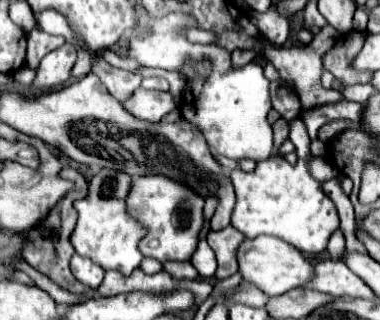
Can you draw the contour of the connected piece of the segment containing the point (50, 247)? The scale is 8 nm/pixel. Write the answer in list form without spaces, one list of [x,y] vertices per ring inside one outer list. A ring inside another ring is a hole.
[[[65,167],[65,169],[61,171],[61,177],[73,181],[75,187],[73,187],[73,191],[69,191],[69,193],[51,209],[51,213],[47,215],[47,219],[43,219],[43,221],[39,223],[39,227],[35,227],[35,229],[29,231],[29,243],[27,243],[25,249],[23,249],[23,257],[25,257],[25,261],[27,261],[33,269],[39,269],[43,275],[51,277],[51,281],[63,285],[63,289],[67,289],[67,291],[71,291],[71,293],[87,293],[89,289],[87,289],[85,285],[81,285],[81,283],[73,277],[73,273],[69,271],[69,261],[71,261],[71,257],[73,257],[73,253],[75,253],[73,245],[69,243],[69,237],[71,237],[73,227],[75,227],[75,221],[77,221],[77,213],[75,213],[75,209],[73,209],[73,201],[79,201],[79,199],[87,197],[89,183],[87,183],[87,179],[85,179],[79,171],[75,171],[75,169],[71,169],[71,167]]]

